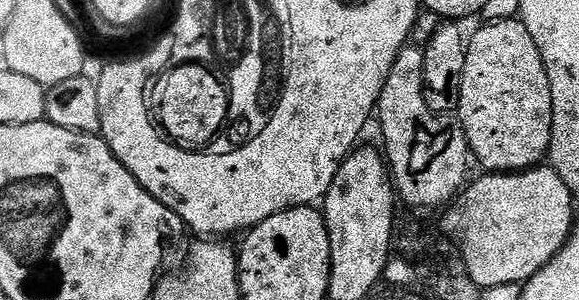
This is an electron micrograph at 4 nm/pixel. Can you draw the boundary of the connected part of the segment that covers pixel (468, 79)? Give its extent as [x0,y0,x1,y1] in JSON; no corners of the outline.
[457,19,553,173]

